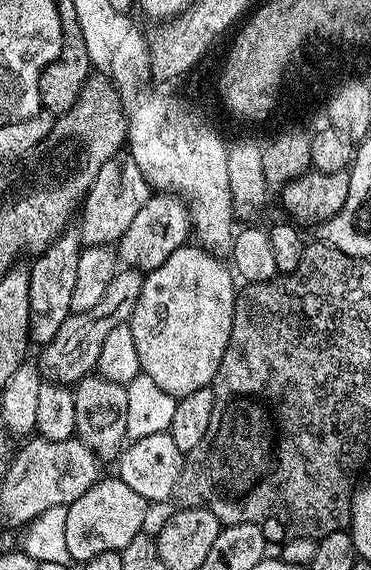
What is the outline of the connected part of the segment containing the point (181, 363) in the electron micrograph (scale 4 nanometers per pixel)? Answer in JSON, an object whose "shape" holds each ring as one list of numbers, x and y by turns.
{"shape":[[200,246,192,247,177,248,174,252,172,249,163,266,142,279,139,302,135,302,135,310,127,321,135,337,135,350,139,353,143,375,152,378,161,389,167,390,167,394,178,398,212,385,215,370,219,370,219,362,223,362,223,350,227,350,231,338,233,307,238,294,238,289,233,288,235,276,230,265,226,261,225,265,220,255,206,252]]}

